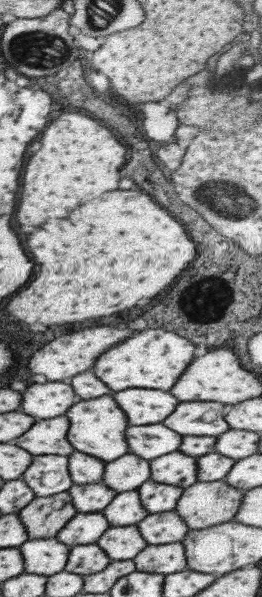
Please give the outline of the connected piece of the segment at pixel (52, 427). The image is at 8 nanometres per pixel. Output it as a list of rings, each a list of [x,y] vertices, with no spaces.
[[[53,417],[49,421],[35,421],[29,431],[17,437],[17,445],[31,455],[69,455],[73,453],[71,445],[65,439],[67,433],[67,419]]]

